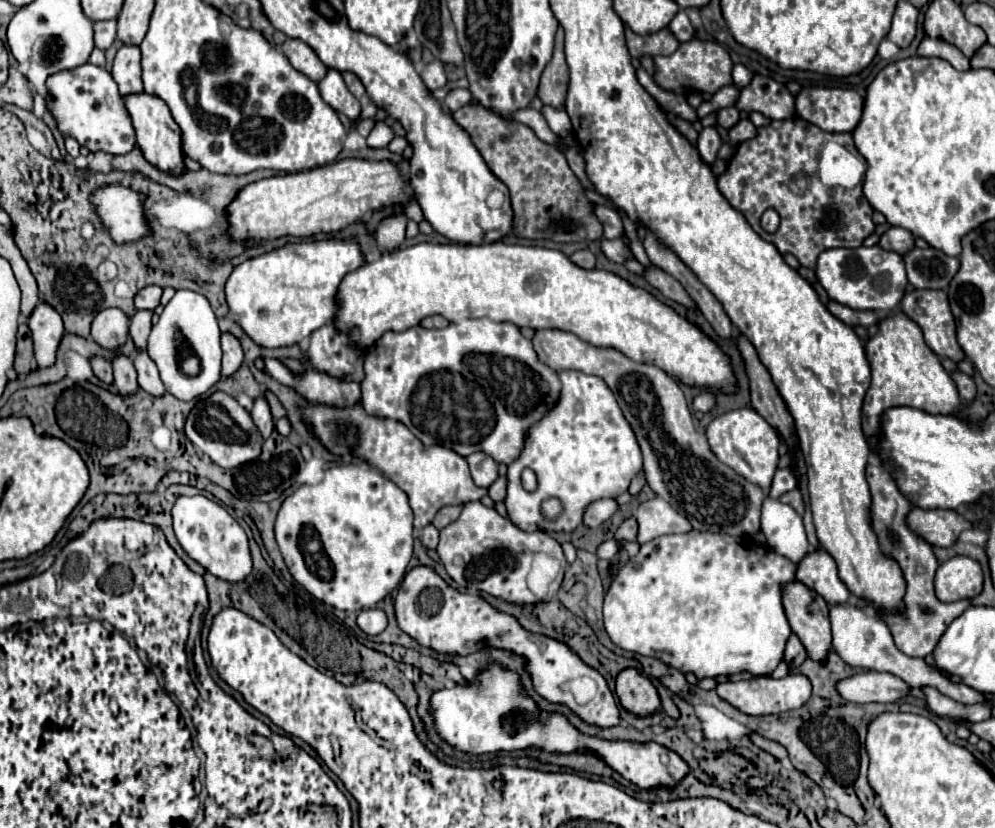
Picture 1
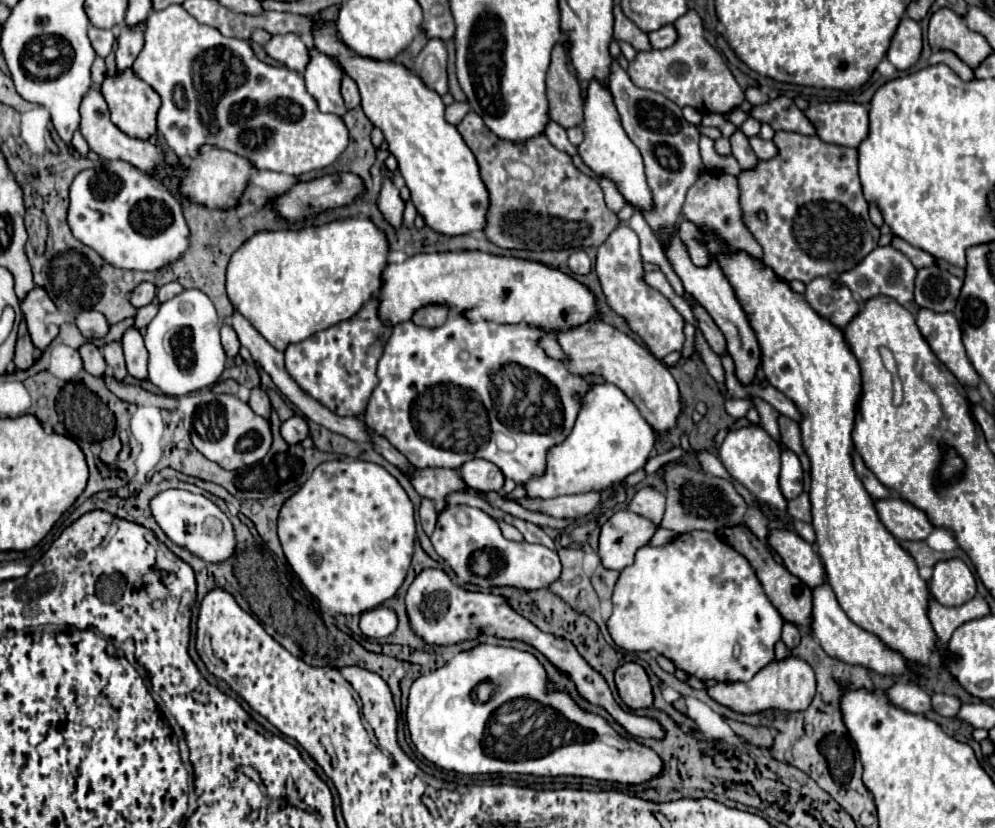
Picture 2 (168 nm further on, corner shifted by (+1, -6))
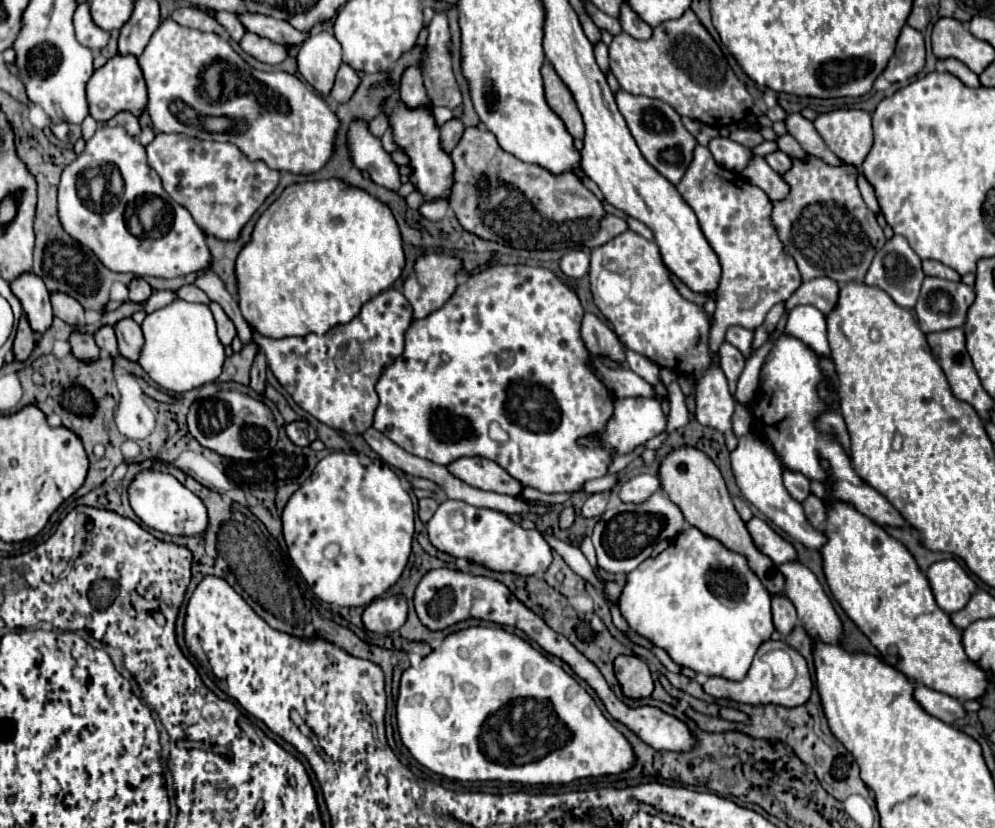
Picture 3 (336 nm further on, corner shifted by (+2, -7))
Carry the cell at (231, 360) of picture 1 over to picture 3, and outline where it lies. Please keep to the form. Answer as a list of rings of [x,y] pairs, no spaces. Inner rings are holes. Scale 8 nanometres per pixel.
[[[209,303],[209,309],[211,309],[211,313],[213,313],[215,321],[217,321],[217,335],[219,335],[221,343],[231,345],[233,337],[237,335],[233,321],[227,317],[227,313],[223,311],[223,307],[219,303]]]

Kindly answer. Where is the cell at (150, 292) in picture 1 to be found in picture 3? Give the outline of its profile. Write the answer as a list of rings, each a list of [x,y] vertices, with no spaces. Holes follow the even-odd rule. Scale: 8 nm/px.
[[[135,277],[135,279],[129,283],[129,299],[131,299],[131,301],[143,303],[143,301],[147,301],[149,295],[151,295],[151,287],[149,287],[149,283],[147,283],[145,279]]]

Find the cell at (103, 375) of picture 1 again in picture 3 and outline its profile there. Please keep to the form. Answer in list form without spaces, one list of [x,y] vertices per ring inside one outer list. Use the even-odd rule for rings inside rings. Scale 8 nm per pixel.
[[[75,329],[69,337],[69,343],[71,343],[73,355],[81,361],[95,361],[99,357],[99,347],[97,347],[93,335],[89,335],[89,333]]]

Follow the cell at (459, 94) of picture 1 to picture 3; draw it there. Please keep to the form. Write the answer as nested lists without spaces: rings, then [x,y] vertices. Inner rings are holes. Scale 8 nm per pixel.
[[[459,119],[447,121],[447,123],[441,127],[441,131],[439,131],[439,135],[441,135],[441,149],[443,149],[445,153],[451,153],[451,149],[455,149],[455,145],[459,143],[463,131],[465,131],[465,127],[463,127],[463,123],[461,123]]]

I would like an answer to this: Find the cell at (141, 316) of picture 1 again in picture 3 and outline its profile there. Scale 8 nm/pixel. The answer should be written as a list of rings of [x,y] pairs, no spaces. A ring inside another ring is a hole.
[[[155,291],[155,293],[145,301],[145,307],[143,307],[143,309],[145,309],[147,313],[153,313],[153,311],[169,305],[169,303],[175,301],[175,299],[177,299],[177,297],[175,297],[175,291]]]

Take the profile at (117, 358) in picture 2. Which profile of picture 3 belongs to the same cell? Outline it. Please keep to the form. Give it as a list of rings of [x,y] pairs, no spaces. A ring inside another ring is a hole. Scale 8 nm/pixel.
[[[103,325],[103,327],[99,327],[97,331],[95,331],[95,341],[97,341],[97,345],[101,347],[101,351],[105,351],[105,353],[109,353],[109,355],[119,355],[119,351],[117,351],[117,339],[115,339],[115,331],[113,331],[113,327],[111,325]]]

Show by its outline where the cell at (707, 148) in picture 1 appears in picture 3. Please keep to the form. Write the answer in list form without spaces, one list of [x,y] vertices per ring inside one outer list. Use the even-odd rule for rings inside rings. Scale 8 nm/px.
[[[713,137],[707,147],[719,165],[737,173],[741,173],[747,167],[747,161],[751,161],[751,157],[755,157],[755,153],[749,147],[723,137]]]

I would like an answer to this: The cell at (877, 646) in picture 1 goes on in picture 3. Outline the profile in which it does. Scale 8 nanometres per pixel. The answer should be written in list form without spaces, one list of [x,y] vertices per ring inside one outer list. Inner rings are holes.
[[[789,561],[789,563],[783,563],[779,565],[779,571],[783,573],[785,581],[787,581],[787,589],[785,589],[785,595],[793,601],[795,609],[797,609],[797,615],[803,623],[803,627],[807,629],[807,633],[819,641],[825,641],[825,643],[841,643],[841,637],[843,637],[843,627],[841,627],[841,621],[829,601],[829,597],[823,593],[823,587],[821,583],[817,581],[817,577],[801,563],[801,561]]]

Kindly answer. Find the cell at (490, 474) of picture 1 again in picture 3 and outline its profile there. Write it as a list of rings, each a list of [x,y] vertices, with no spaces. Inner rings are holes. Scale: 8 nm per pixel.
[[[461,457],[451,461],[447,469],[453,477],[459,477],[459,481],[483,491],[503,495],[519,495],[523,491],[523,485],[515,481],[503,467],[483,457]]]

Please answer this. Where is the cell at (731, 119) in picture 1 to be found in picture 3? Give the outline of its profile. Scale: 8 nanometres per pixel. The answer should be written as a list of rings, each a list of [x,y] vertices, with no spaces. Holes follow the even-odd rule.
[[[755,157],[747,169],[741,173],[741,177],[751,183],[761,187],[771,201],[783,201],[783,197],[787,197],[789,193],[789,185],[783,181],[783,177],[779,173],[775,173],[767,161],[763,157]]]

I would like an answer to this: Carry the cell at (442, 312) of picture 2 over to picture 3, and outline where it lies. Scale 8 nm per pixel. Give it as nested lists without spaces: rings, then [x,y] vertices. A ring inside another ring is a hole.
[[[423,253],[421,257],[417,257],[413,273],[403,283],[403,295],[411,303],[415,319],[423,319],[431,311],[441,309],[447,303],[447,299],[457,289],[455,277],[457,277],[461,267],[463,267],[463,261],[459,257],[453,257],[453,255],[447,255],[447,253]]]

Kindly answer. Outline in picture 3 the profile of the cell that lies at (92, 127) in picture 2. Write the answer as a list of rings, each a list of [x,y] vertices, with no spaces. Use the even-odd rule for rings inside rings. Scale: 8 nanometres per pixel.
[[[159,133],[147,145],[147,163],[163,181],[163,189],[183,205],[203,233],[235,241],[253,213],[277,189],[279,171],[269,169],[263,161],[247,159],[237,145],[203,141],[183,133]]]

